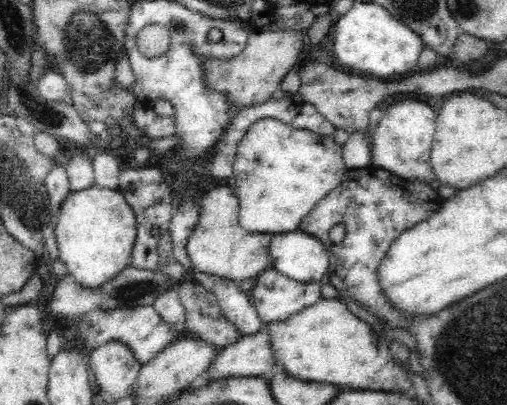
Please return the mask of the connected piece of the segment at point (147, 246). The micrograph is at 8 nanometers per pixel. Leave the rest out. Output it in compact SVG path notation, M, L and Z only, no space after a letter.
M131 166L119 174L119 190L136 215L136 239L134 248L132 248L132 256L130 256L130 265L142 270L158 270L160 268L158 242L162 235L169 230L173 217L172 188L164 181L164 174L162 174L160 166L142 168Z

